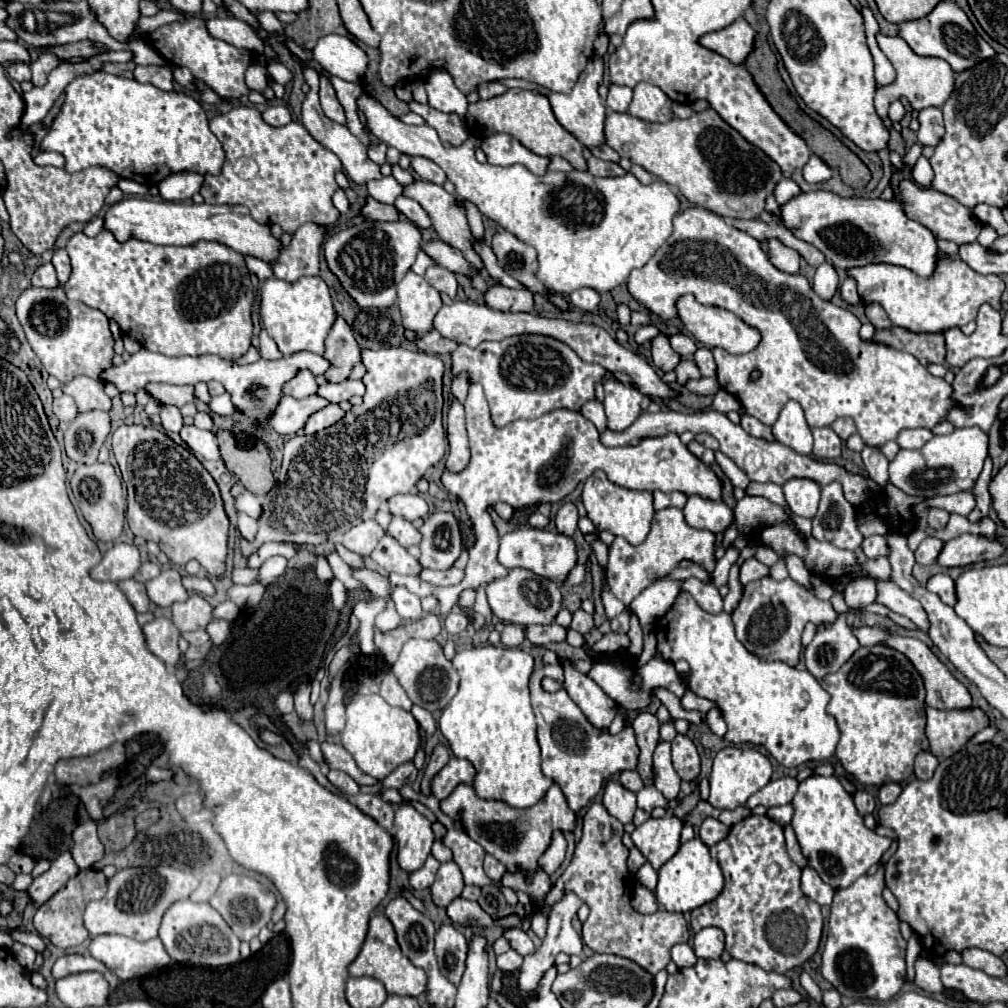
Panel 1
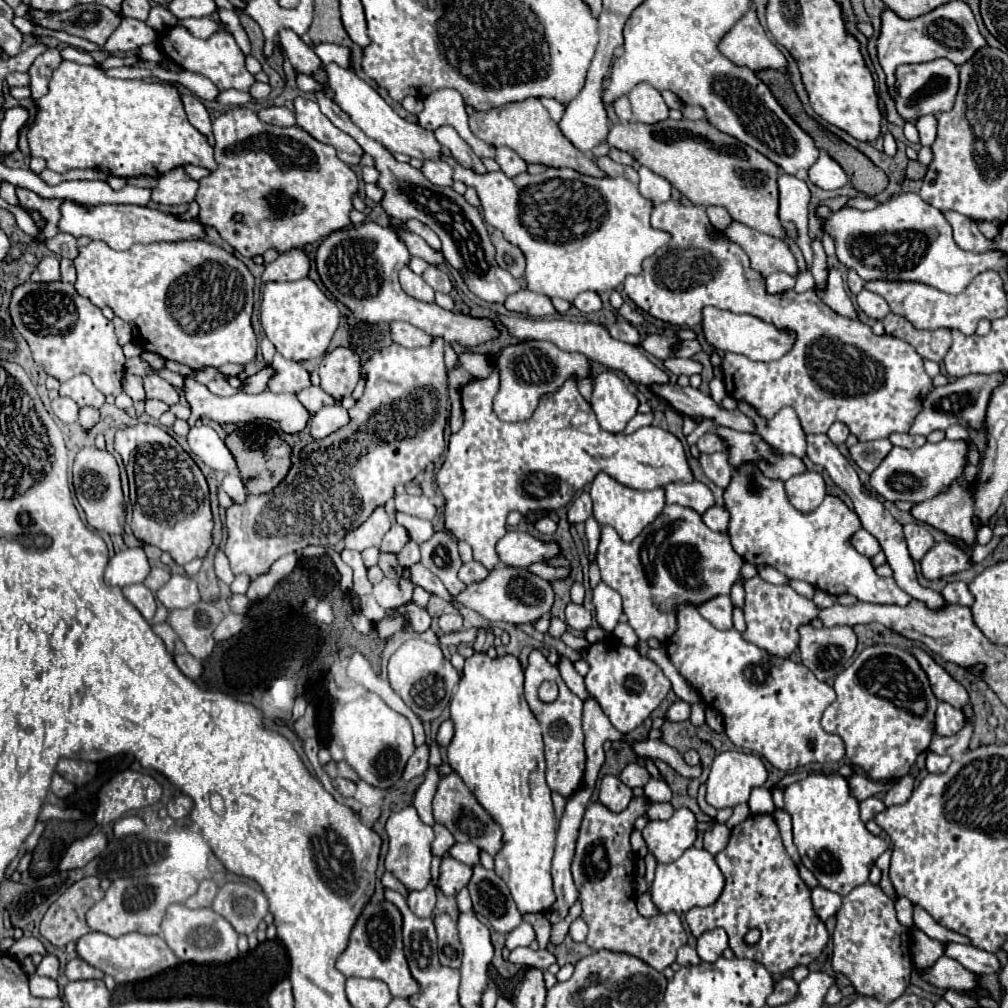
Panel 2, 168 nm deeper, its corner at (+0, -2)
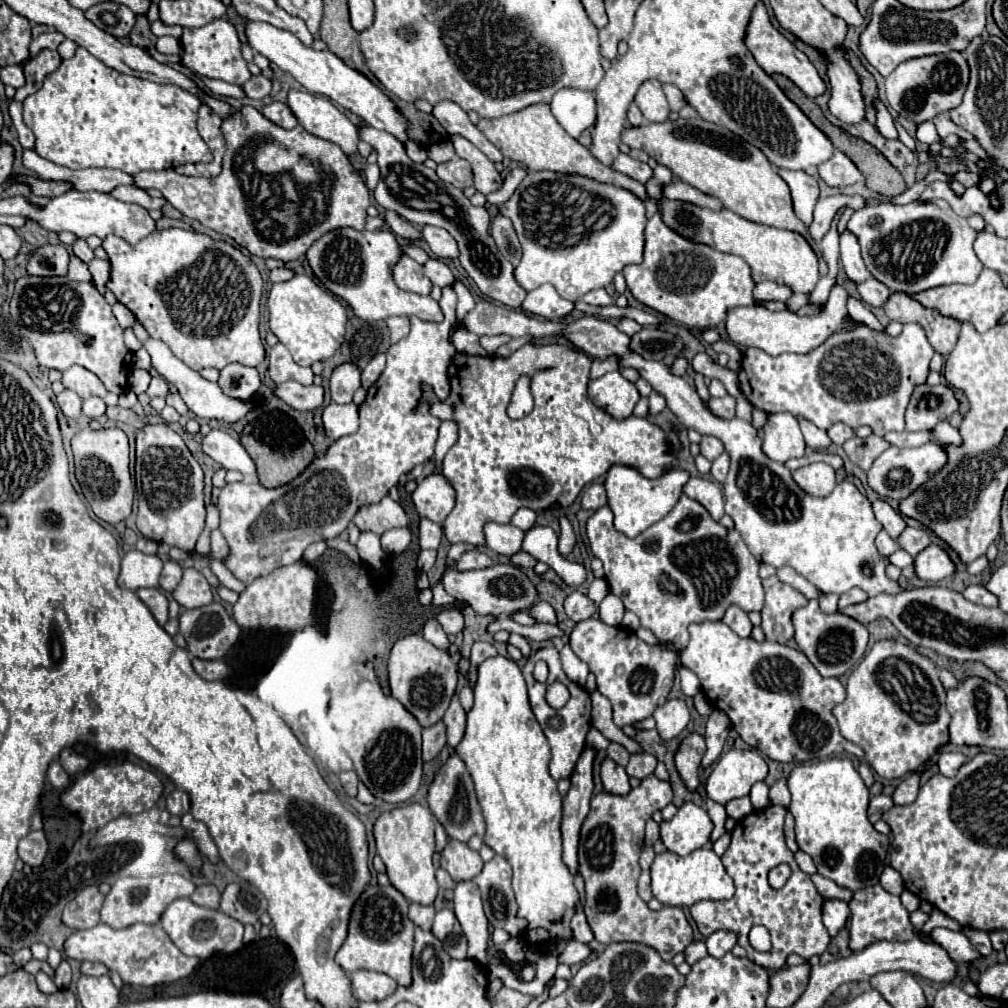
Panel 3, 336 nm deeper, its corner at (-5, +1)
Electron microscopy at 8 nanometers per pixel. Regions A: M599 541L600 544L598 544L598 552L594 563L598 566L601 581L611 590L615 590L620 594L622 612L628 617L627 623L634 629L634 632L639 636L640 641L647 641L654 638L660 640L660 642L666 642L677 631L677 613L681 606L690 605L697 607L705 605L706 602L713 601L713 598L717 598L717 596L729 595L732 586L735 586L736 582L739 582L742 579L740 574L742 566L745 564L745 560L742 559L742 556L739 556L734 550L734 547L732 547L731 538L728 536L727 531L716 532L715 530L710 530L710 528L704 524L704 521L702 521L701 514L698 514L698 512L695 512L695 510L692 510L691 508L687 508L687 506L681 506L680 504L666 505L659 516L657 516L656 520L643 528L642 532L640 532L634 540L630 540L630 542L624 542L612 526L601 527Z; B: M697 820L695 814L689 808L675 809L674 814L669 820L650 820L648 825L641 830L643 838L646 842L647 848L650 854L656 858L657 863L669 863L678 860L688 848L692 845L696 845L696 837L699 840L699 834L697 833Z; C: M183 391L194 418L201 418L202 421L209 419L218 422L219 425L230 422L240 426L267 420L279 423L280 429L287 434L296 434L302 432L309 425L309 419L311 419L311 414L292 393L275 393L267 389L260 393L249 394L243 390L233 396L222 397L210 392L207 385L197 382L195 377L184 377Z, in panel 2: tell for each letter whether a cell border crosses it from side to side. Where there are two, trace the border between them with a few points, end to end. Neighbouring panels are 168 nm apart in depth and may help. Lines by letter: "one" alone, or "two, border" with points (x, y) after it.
A: one
B: one
C: one

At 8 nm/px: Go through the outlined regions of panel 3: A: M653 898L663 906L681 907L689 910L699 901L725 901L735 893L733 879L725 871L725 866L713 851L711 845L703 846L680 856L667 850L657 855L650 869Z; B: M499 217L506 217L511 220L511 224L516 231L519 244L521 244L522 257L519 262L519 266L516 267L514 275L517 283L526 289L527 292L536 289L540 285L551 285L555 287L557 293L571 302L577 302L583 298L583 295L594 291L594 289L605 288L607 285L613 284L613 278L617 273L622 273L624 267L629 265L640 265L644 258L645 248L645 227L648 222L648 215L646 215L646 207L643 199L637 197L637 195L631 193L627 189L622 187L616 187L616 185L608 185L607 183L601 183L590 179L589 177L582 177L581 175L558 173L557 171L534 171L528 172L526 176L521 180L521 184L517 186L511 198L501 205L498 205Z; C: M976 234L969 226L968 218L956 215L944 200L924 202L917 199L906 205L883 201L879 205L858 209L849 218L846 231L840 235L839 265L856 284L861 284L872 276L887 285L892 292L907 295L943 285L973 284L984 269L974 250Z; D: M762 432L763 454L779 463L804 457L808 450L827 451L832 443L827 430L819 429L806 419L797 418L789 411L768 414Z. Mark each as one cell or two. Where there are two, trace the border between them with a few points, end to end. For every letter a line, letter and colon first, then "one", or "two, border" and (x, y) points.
A: one
B: one
C: two, border (846, 231), (849, 231), (856, 238), (860, 257), (864, 266), (872, 275)
D: two, border (798, 418), (798, 424), (807, 450)

